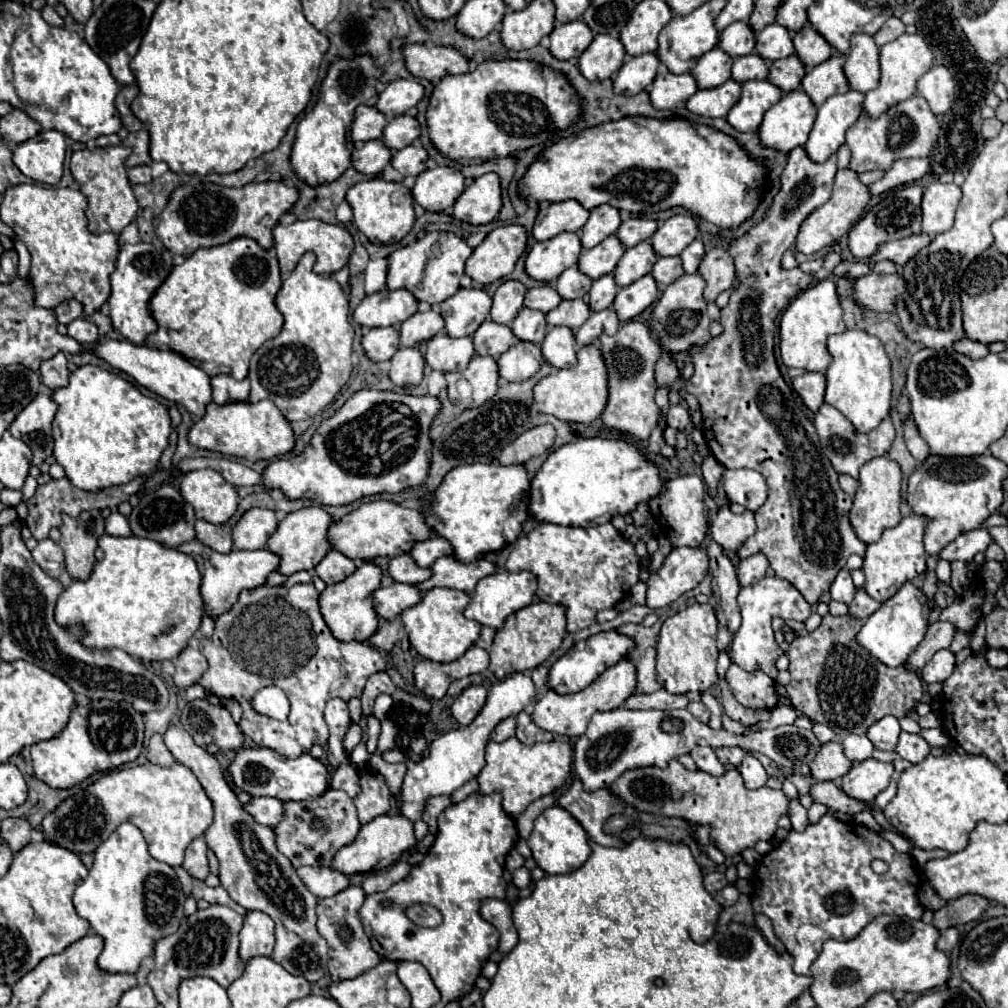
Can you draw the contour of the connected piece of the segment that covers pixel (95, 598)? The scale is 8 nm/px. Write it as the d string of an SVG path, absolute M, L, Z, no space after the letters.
M101 535L99 547L103 547L105 557L95 565L87 581L73 581L71 587L59 595L55 621L59 625L83 625L87 637L83 637L81 643L93 649L123 649L141 661L175 659L195 635L203 617L203 597L199 597L201 573L195 559L159 541L143 537Z

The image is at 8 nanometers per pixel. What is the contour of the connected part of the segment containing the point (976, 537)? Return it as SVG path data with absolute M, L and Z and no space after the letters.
M977 527L969 533L961 533L955 541L951 541L943 551L941 551L941 559L947 559L947 561L953 561L953 559L959 559L959 561L965 561L969 563L977 553L985 553L985 549L993 543L993 537L989 535L987 529L983 527Z

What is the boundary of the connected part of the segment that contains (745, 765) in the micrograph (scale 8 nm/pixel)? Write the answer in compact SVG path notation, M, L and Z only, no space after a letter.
M751 753L745 755L745 759L743 759L741 767L739 767L739 773L743 775L745 785L747 785L749 789L759 789L759 787L763 787L763 785L767 783L767 777L769 777L767 771L763 769L761 761L755 759Z

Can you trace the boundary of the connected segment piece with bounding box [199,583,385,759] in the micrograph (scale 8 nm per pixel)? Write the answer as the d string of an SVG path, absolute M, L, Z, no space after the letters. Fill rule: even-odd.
M297 583L293 587L271 587L261 585L255 589L241 591L237 603L227 611L215 617L215 631L211 637L201 637L199 641L201 653L209 661L209 669L199 679L199 685L219 697L219 699L235 699L239 701L243 709L243 717L239 721L239 727L245 737L249 737L259 747L269 747L289 759L299 757L301 753L307 753L313 745L327 745L327 723L323 719L325 703L341 695L345 701L351 697L361 697L361 691L365 687L365 681L371 673L385 669L385 659L379 655L379 651L365 643L365 641L339 641L333 637L331 629L327 627L321 611L319 611L319 591L311 583ZM275 685L281 687L287 693L287 699L291 703L291 713L285 721L271 719L267 715L255 713L251 699L261 687Z

